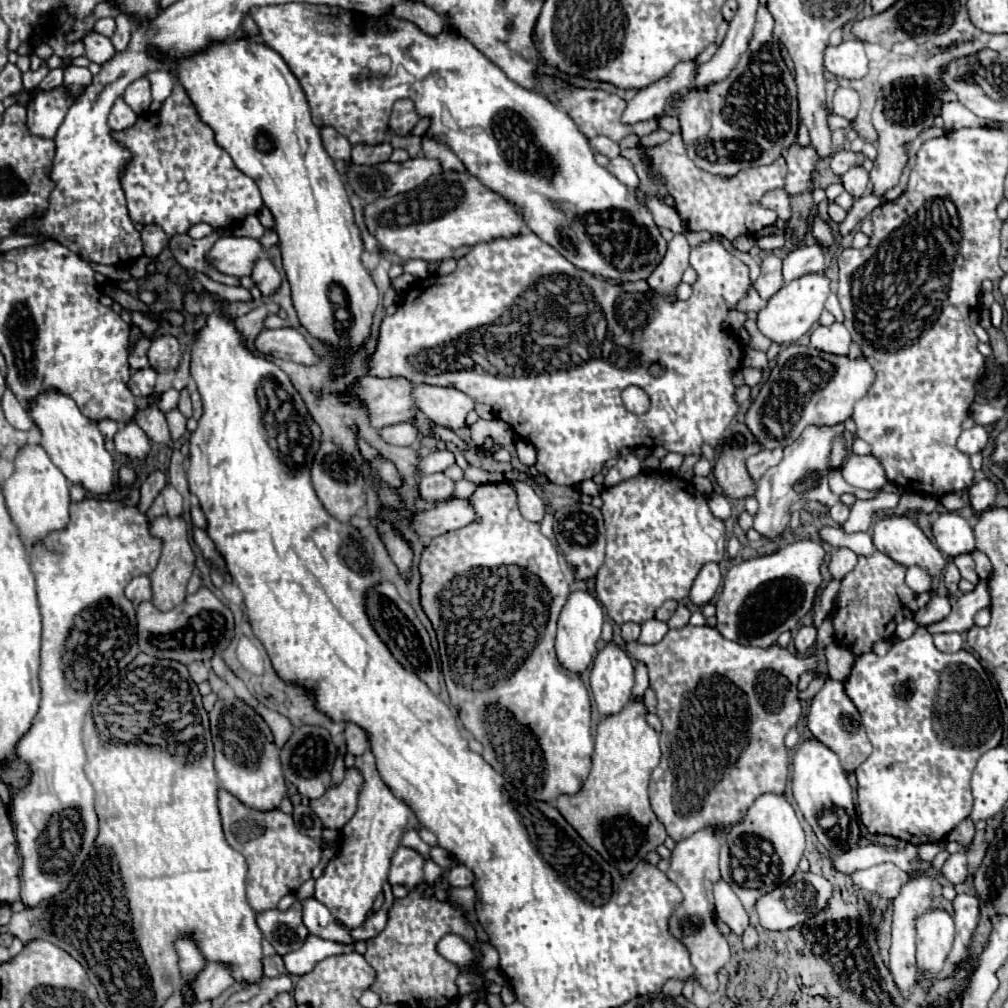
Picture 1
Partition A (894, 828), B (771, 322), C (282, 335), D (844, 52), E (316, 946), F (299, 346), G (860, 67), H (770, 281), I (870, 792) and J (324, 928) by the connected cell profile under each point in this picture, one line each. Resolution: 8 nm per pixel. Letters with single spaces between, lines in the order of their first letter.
A I
B
C F
D G
E
H
J

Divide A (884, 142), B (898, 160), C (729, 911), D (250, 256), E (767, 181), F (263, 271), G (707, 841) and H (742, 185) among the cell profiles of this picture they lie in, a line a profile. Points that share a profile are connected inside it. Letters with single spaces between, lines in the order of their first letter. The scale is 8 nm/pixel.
A B
C
D
E H
F
G

